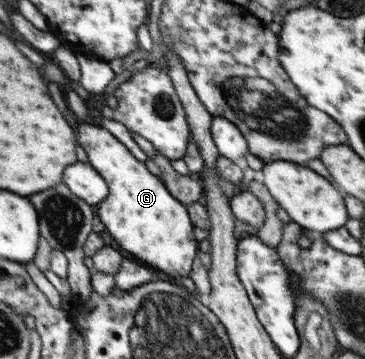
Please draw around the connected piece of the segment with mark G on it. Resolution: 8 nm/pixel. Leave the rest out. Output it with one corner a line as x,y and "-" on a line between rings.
85,120
78,130
80,130
80,146
87,152
88,164
100,173
109,188
108,196
98,204
98,216
105,224
108,234
118,242
122,252
129,253
130,256
132,255
132,259
137,262
150,268
162,270
173,278
189,276
199,247
186,205
177,201
170,194
161,177
148,171
144,162
140,162
124,144
116,139
110,131
104,129
98,121

